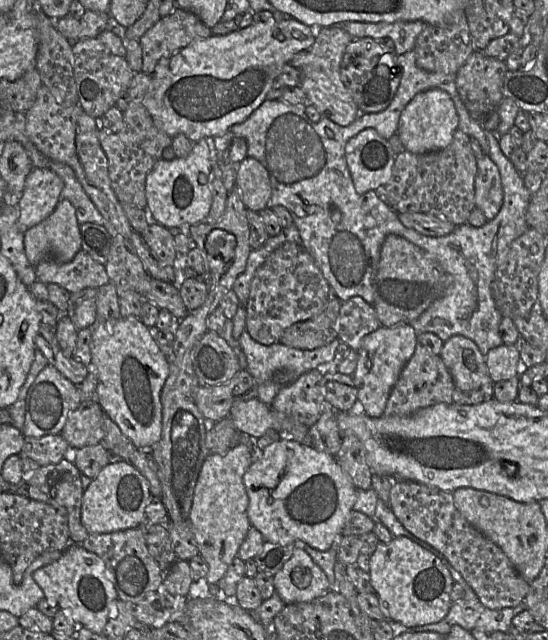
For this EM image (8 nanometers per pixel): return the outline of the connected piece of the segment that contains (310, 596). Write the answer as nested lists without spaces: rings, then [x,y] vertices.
[[[296,547],[291,558],[273,576],[273,582],[286,605],[309,602],[330,591],[325,572],[305,550]]]

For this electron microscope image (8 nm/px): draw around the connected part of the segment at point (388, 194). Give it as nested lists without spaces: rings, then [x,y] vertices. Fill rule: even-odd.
[[[457,129],[451,144],[441,151],[427,154],[405,151],[397,155],[391,178],[382,188],[381,196],[397,213],[424,213],[460,226],[467,223],[471,212],[476,208],[474,191],[476,173],[476,157],[471,149],[470,137]]]

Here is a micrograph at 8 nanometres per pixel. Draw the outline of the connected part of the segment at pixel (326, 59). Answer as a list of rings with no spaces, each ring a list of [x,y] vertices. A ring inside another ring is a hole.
[[[341,25],[319,28],[315,42],[309,49],[308,62],[300,68],[300,87],[307,96],[307,103],[313,105],[322,118],[340,126],[350,125],[361,113],[340,76],[340,63],[352,40],[352,36]]]

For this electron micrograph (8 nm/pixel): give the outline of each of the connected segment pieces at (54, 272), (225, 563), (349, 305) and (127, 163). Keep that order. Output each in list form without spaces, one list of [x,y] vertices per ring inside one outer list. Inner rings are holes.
[[[83,250],[78,251],[69,262],[48,257],[34,268],[37,280],[57,284],[70,294],[84,288],[97,289],[109,282],[105,264],[97,263]]]
[[[238,442],[224,455],[209,454],[194,489],[189,520],[199,554],[207,562],[209,571],[205,578],[192,581],[188,599],[210,597],[210,586],[217,585],[238,555],[251,523],[248,518],[249,497],[244,485],[244,474],[254,460],[254,451],[247,442]]]
[[[354,296],[342,303],[336,321],[338,338],[351,349],[359,350],[363,338],[381,326],[372,305]]]
[[[142,72],[134,74],[128,89],[128,108],[123,113],[123,125],[117,132],[99,129],[99,142],[108,160],[108,174],[111,187],[120,203],[128,203],[139,209],[146,209],[145,182],[162,152],[172,143],[172,138],[159,130],[147,109],[144,98],[152,80],[152,75]]]

